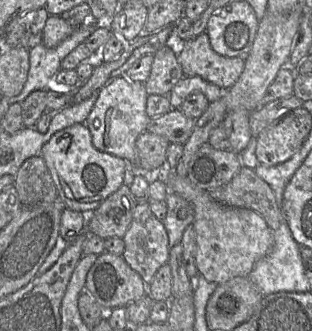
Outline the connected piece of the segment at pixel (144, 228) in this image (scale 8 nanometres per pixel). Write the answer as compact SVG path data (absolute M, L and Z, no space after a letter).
M148 202L136 204L123 241L122 257L149 285L158 269L168 263L170 245L163 222L155 217Z

